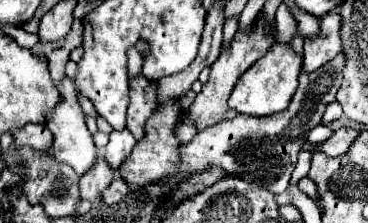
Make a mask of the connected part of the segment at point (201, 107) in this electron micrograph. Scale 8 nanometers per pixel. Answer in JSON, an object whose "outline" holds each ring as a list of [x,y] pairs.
{"outline":[[[259,17],[247,31],[237,31],[237,35],[233,37],[233,41],[229,43],[227,49],[221,51],[219,59],[211,65],[211,73],[209,73],[209,81],[203,85],[203,91],[195,97],[195,103],[191,105],[191,109],[187,111],[191,115],[191,119],[197,123],[197,129],[203,131],[215,123],[221,123],[225,119],[233,119],[237,113],[233,109],[229,109],[227,99],[231,95],[231,89],[235,87],[237,79],[259,59],[263,57],[263,53],[267,53],[267,49],[273,45],[273,37],[271,37],[271,27],[269,21],[265,17]]]}

